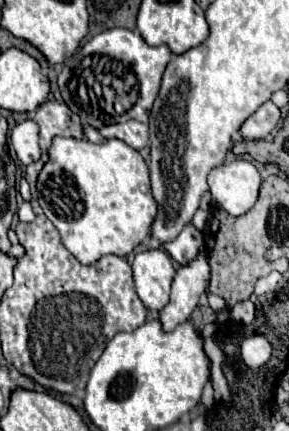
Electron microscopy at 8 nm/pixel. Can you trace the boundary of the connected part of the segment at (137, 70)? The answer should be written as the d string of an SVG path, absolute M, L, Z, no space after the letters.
M111 28L99 32L63 64L59 72L61 96L65 104L93 128L133 118L147 124L171 54L171 48L165 44L149 46L137 30Z

